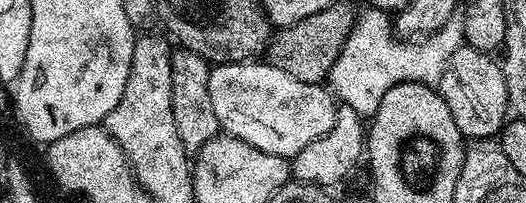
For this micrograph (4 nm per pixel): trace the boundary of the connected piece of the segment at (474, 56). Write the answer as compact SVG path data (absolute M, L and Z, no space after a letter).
M466 43L457 47L457 51L449 55L449 63L445 63L445 75L441 75L437 88L445 103L449 103L453 123L457 123L464 138L494 138L508 120L509 102L503 66L492 54L477 51Z

